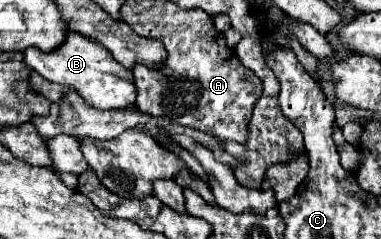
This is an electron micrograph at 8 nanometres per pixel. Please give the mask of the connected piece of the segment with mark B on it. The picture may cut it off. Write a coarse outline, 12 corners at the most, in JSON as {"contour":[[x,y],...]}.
{"contour":[[68,31],[24,63],[90,107],[136,101],[130,71],[94,39]]}

